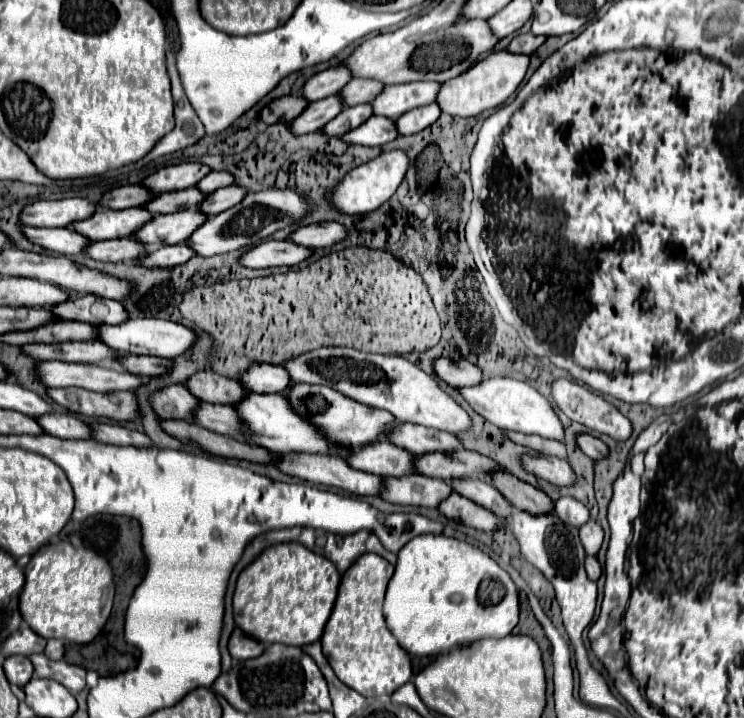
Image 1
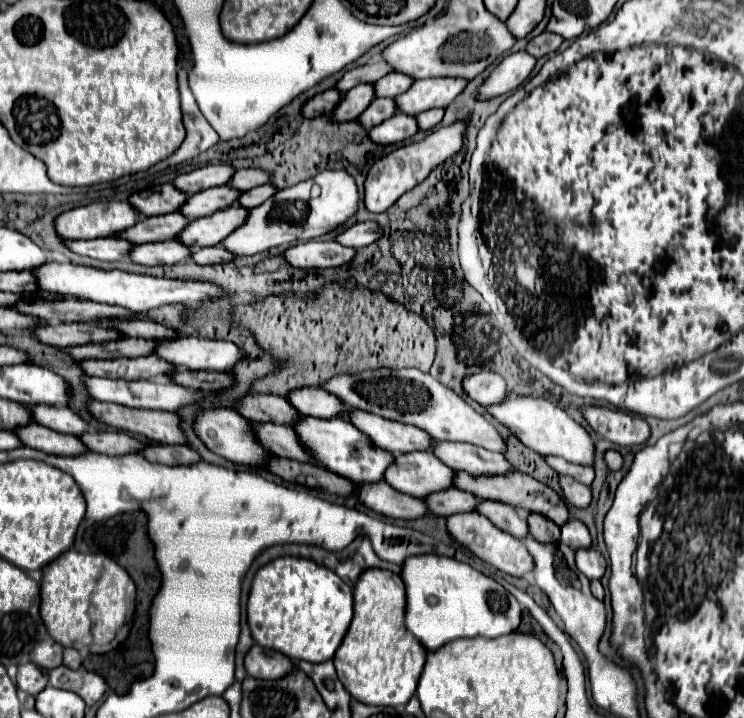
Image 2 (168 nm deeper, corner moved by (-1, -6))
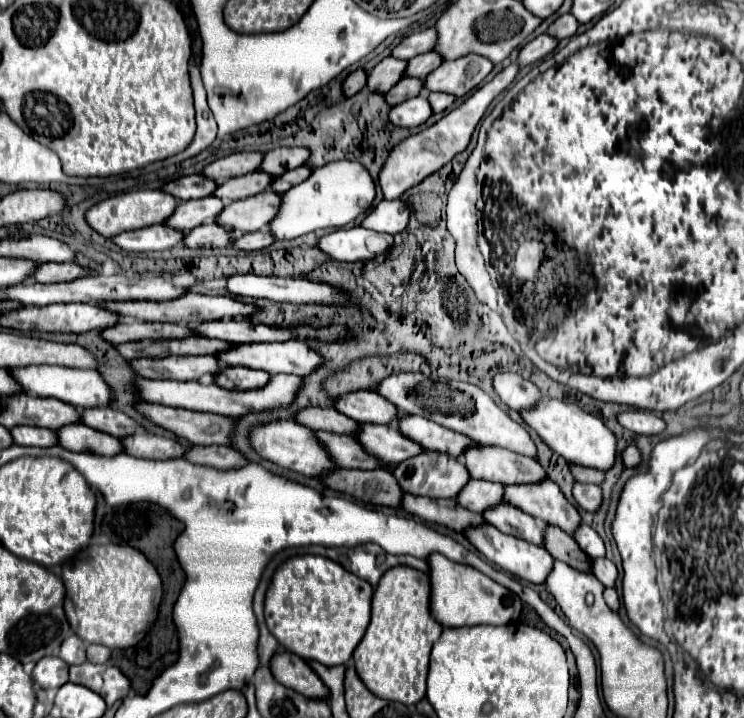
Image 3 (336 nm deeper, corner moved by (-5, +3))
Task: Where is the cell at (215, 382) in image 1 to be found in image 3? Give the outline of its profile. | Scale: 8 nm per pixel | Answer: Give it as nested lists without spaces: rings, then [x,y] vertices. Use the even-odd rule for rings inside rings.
[[[305,407],[297,411],[295,421],[299,425],[307,425],[309,429],[321,429],[321,431],[345,433],[345,435],[355,435],[359,429],[357,421],[347,419],[345,415],[337,413],[331,407]]]

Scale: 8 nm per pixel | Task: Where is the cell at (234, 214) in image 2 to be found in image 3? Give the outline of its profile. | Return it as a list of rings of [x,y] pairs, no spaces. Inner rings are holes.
[[[263,191],[259,195],[229,203],[225,211],[215,217],[215,221],[223,223],[223,227],[231,227],[237,235],[251,233],[265,229],[269,221],[275,217],[277,207],[279,207],[279,193]]]

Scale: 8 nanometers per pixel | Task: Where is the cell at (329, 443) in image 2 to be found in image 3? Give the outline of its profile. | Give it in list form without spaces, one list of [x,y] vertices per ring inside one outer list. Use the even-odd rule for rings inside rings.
[[[363,423],[363,431],[359,431],[355,439],[359,439],[359,443],[363,443],[363,447],[367,447],[367,451],[371,451],[373,455],[379,455],[383,463],[397,465],[423,451],[423,447],[419,447],[415,441],[401,435],[393,423],[389,425]]]

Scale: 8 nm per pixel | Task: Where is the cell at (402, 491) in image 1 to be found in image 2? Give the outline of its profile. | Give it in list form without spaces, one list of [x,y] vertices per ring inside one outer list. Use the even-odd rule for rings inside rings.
[[[449,488],[447,492],[435,492],[435,494],[427,496],[425,504],[429,506],[431,514],[447,518],[451,514],[473,512],[475,506],[479,504],[479,498],[471,492],[465,492],[459,488]]]

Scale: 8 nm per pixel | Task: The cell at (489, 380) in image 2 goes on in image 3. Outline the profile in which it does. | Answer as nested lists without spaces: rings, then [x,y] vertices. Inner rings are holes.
[[[497,373],[493,377],[493,389],[499,399],[513,411],[529,409],[539,401],[537,387],[515,373]]]

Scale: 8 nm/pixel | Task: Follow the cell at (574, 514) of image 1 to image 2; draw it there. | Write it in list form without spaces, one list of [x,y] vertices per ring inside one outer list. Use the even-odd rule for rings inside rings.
[[[571,518],[563,528],[561,528],[561,542],[571,546],[573,550],[581,550],[581,548],[589,548],[591,546],[591,536],[589,530],[583,522]]]

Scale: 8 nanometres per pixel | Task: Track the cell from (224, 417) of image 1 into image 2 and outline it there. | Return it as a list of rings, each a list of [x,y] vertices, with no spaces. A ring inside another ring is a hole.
[[[255,424],[255,434],[261,444],[279,458],[291,458],[297,462],[313,462],[311,452],[301,444],[297,432],[287,426],[275,424]]]

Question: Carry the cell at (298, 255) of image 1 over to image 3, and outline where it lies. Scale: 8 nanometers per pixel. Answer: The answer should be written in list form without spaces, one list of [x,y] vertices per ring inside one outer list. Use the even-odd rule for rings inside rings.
[[[363,227],[337,229],[323,235],[317,247],[335,261],[365,261],[373,259],[393,245],[393,237],[387,233],[375,233]]]

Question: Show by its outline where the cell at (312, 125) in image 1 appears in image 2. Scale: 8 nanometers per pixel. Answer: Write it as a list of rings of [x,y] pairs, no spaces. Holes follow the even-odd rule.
[[[357,84],[343,94],[339,106],[333,110],[335,120],[355,120],[365,112],[365,108],[375,100],[373,84]]]

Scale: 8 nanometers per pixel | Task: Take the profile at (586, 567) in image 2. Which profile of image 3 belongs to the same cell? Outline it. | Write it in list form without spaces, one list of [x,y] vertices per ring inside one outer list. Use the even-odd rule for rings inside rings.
[[[603,557],[603,559],[593,559],[591,561],[591,573],[605,585],[605,587],[613,587],[615,579],[617,579],[617,567],[611,559]]]

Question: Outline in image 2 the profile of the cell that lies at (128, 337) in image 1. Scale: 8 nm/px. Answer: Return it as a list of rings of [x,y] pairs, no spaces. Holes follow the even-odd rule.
[[[181,336],[179,340],[159,340],[159,358],[175,364],[179,370],[231,370],[245,358],[245,352],[233,342]]]

